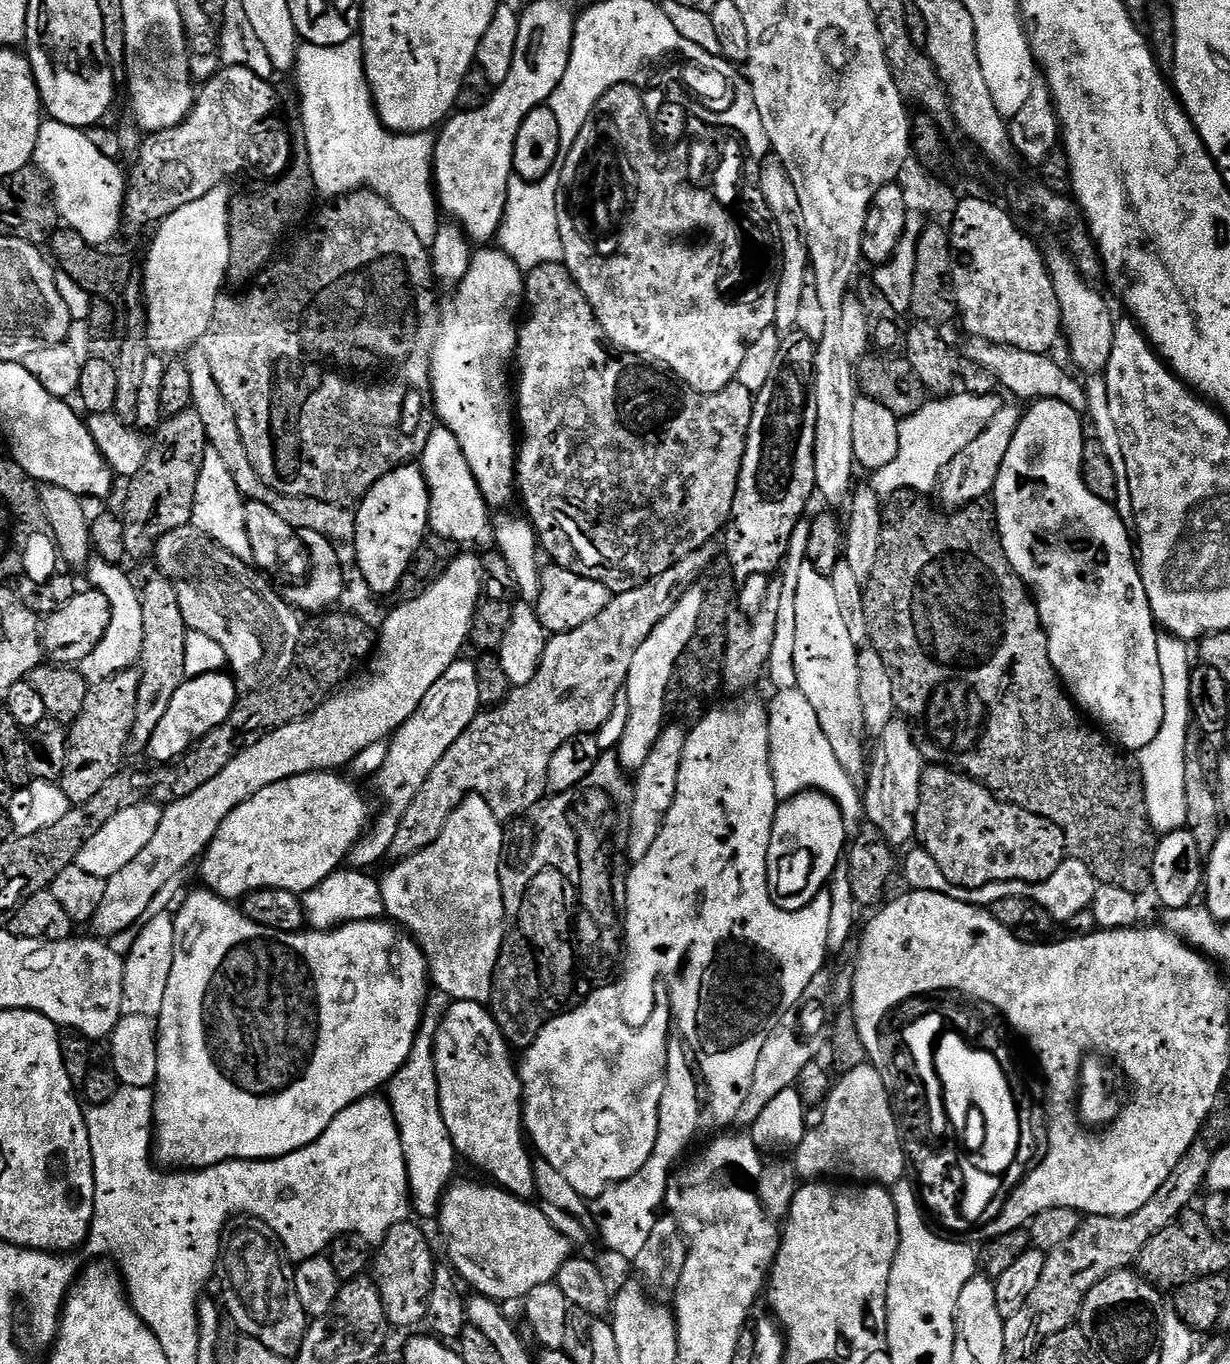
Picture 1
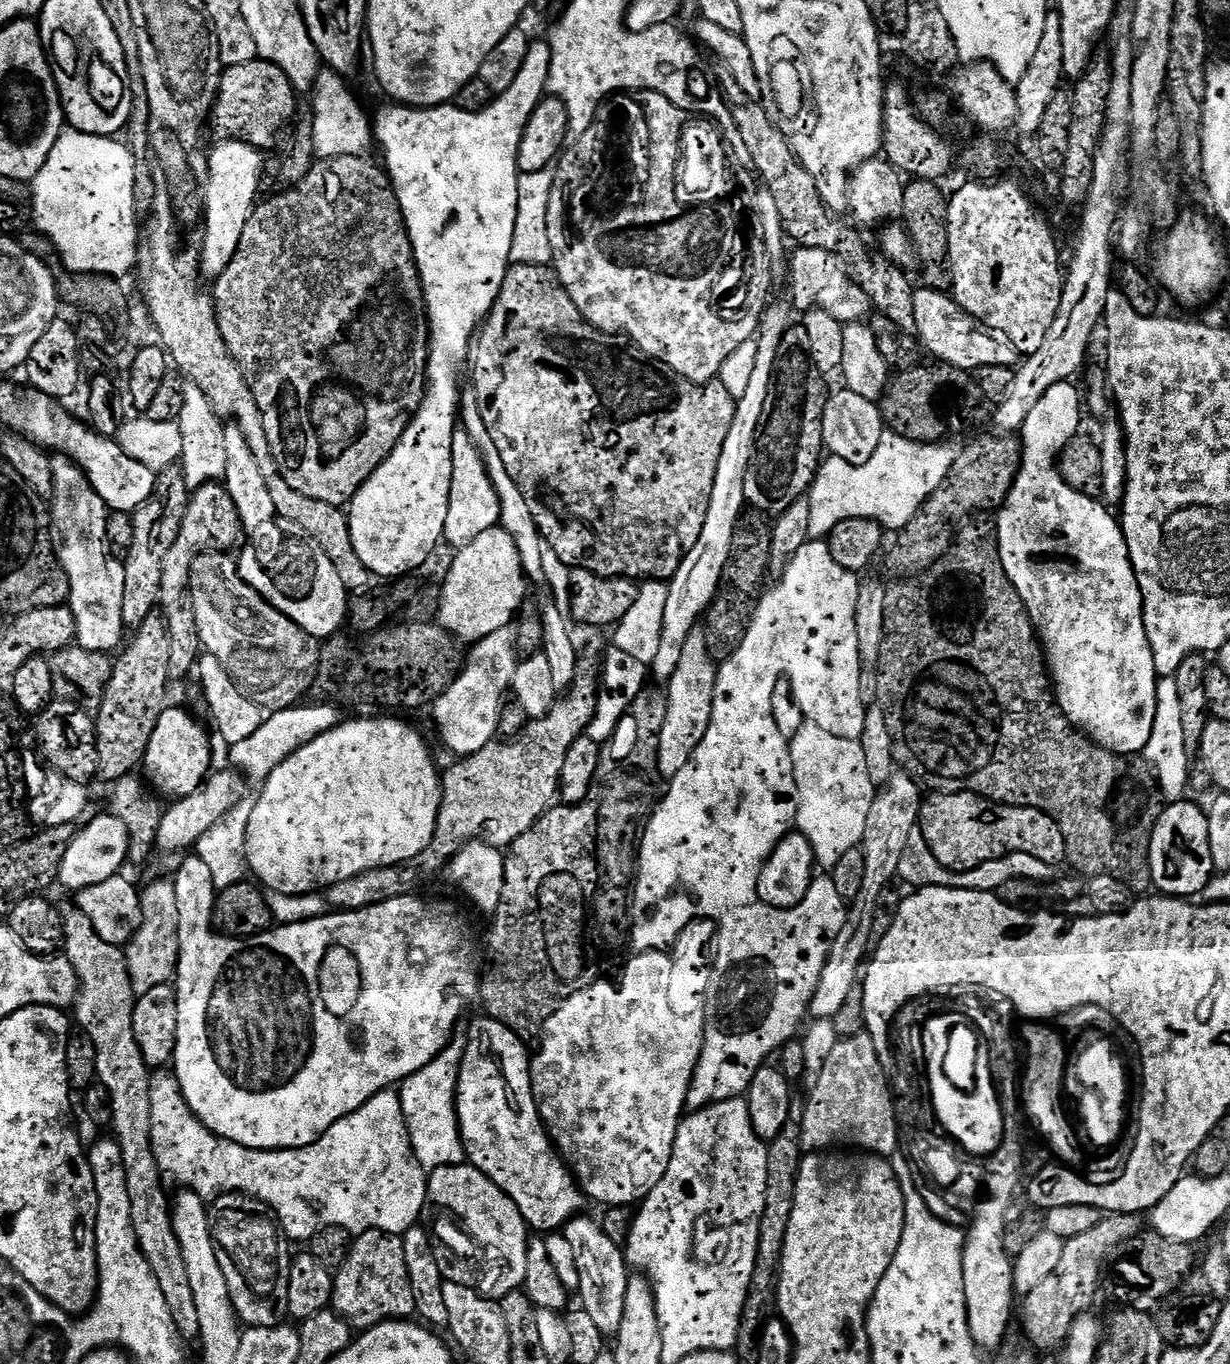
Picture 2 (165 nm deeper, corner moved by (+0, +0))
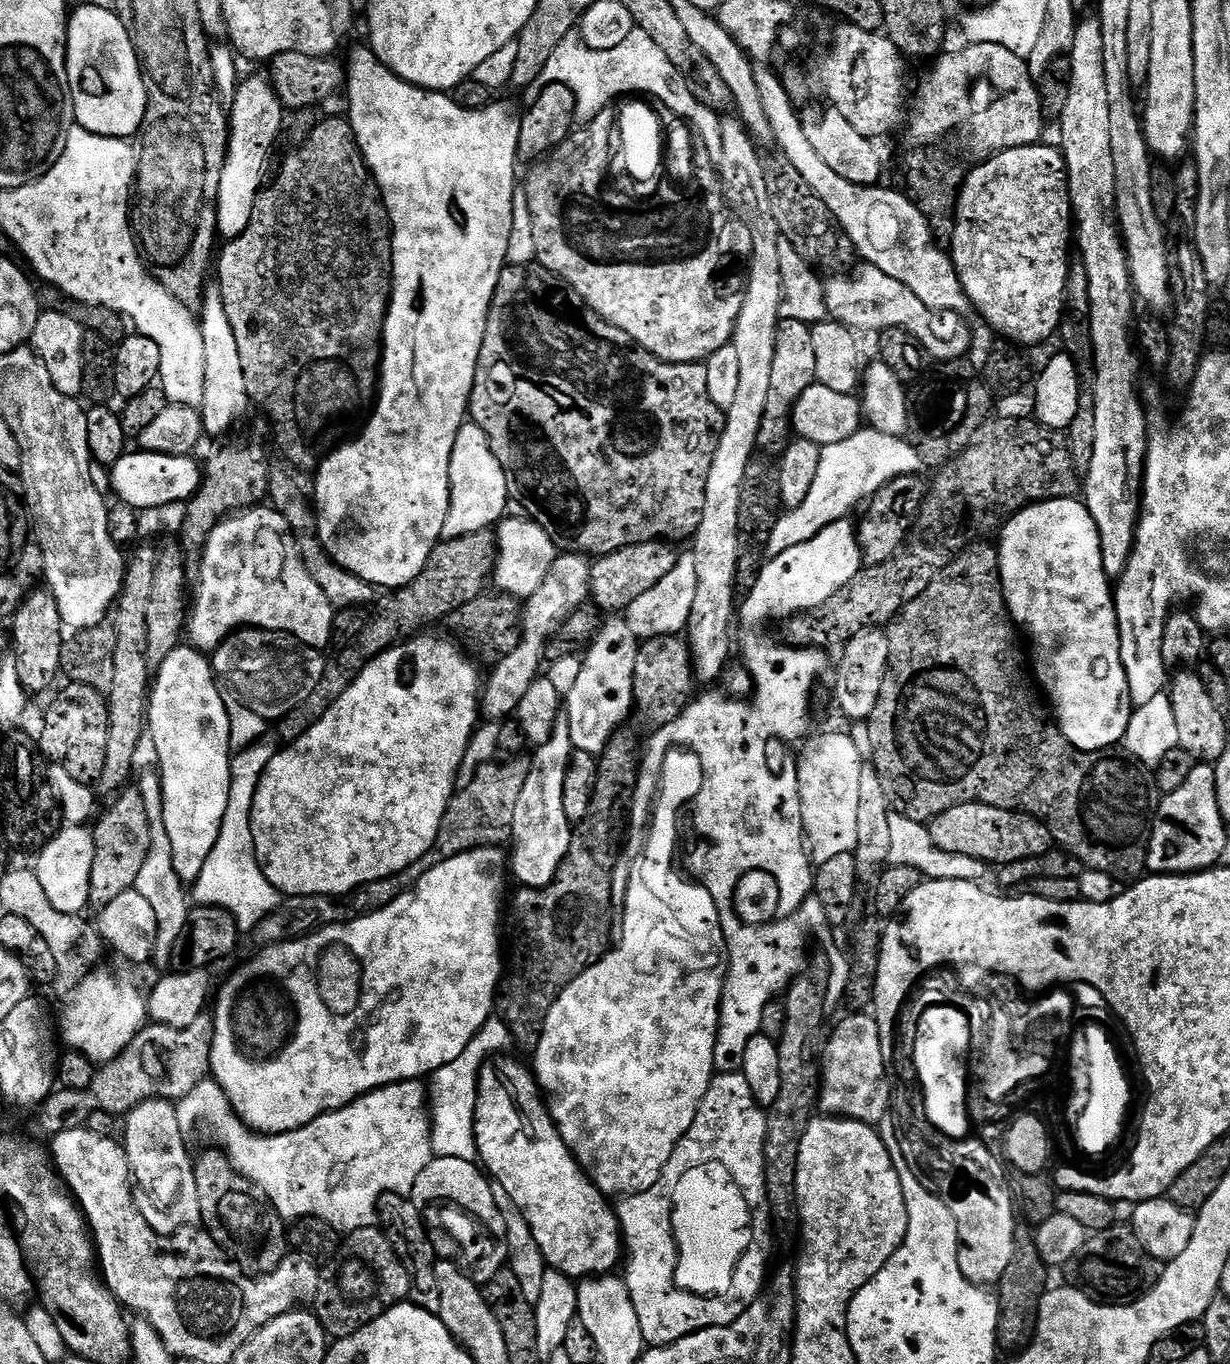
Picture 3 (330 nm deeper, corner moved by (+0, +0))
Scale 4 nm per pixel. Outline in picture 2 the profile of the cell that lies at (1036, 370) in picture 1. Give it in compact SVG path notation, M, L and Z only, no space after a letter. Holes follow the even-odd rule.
M917 287L913 294L914 316L917 318L916 334L924 343L923 351L941 364L953 364L956 368L975 370L982 366L1013 367L1018 353L1014 342L1006 334L989 331L976 320L948 292L936 292L932 288Z

